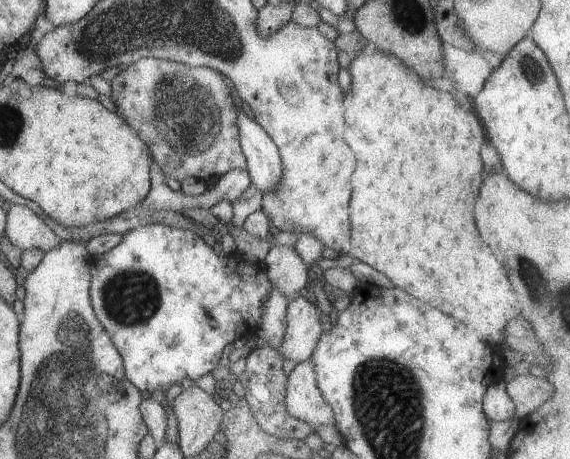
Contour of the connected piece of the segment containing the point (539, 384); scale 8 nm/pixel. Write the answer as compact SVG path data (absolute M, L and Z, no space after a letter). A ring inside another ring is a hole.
M545 373L541 376L532 374L516 376L506 383L506 390L513 400L519 420L533 413L554 394L553 384Z

